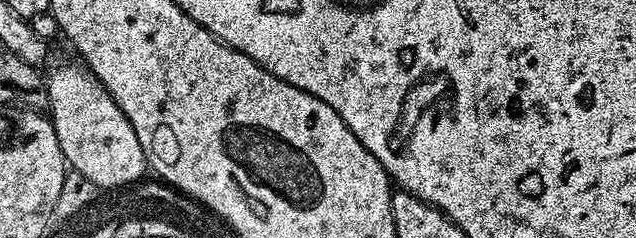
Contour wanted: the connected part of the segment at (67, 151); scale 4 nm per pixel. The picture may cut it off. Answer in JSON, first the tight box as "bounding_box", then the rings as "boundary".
{"bounding_box":[43,60,147,191],"boundary":[[[80,60],[50,65],[43,84],[49,93],[48,117],[51,119],[61,154],[76,173],[87,176],[106,190],[116,191],[116,186],[140,183],[147,174],[143,144],[135,136],[135,128],[123,116],[119,104],[103,88],[88,66]]]}

